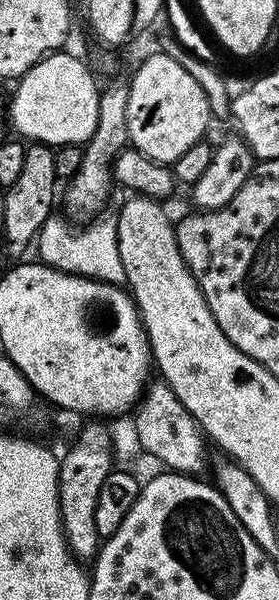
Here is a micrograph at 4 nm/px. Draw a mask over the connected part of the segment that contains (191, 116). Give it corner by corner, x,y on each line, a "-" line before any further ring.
164,52
150,56
144,62
136,65
133,71
135,71
135,75
129,78
127,88
127,112
125,115
130,145
153,160
173,164
188,148
193,148
193,144
204,141
206,134
203,133
206,132
207,125
213,122
205,92
177,60
171,59

